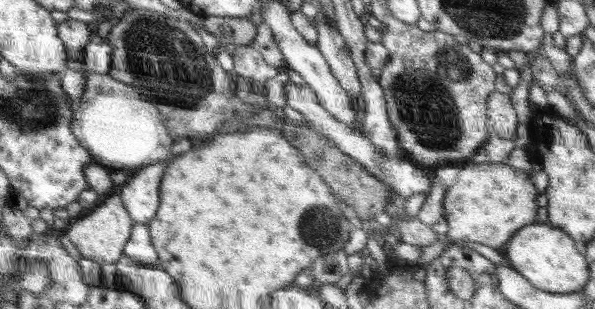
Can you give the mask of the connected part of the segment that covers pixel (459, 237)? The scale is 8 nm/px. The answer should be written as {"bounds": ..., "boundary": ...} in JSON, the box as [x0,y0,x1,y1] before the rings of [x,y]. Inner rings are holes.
{"bounds":[443,161,539,251],"boundary":[[[465,161],[463,166],[464,170],[458,174],[456,184],[445,192],[443,198],[443,207],[446,208],[444,217],[449,226],[446,238],[452,242],[479,242],[503,251],[514,232],[536,220],[536,211],[539,208],[536,198],[539,192],[534,187],[534,174],[514,170],[505,163],[473,164]]]}

